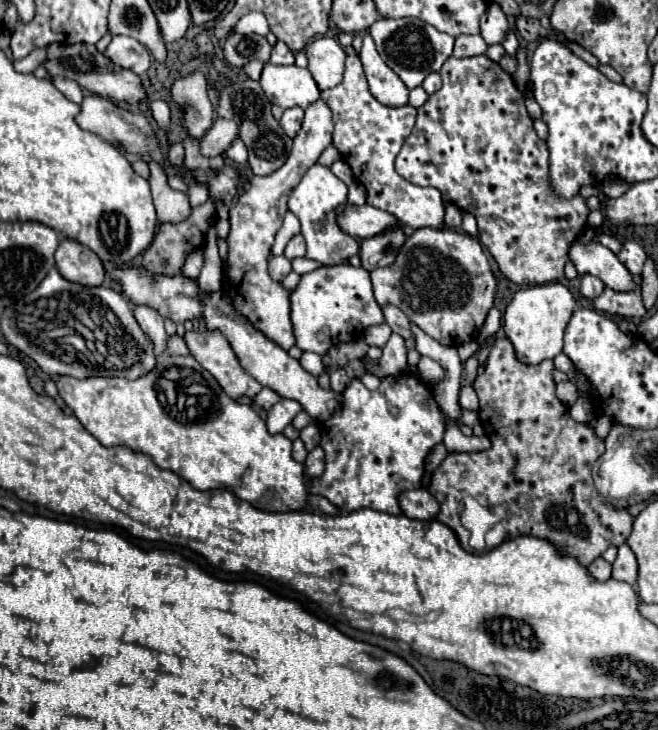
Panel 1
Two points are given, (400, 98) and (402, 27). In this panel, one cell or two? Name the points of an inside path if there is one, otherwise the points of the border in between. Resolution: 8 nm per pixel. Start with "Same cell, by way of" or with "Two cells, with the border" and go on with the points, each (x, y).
Two cells, with the border (369, 29), (369, 33), (375, 42), (376, 50), (380, 53), (382, 60), (402, 79), (402, 82), (409, 89)

